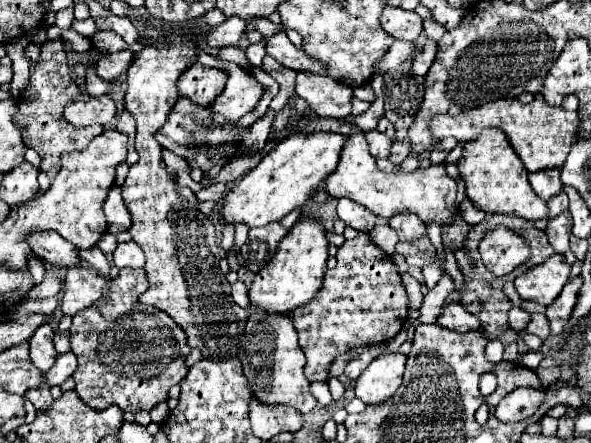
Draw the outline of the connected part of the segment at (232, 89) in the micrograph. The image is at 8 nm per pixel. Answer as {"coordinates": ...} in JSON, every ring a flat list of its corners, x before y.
{"coordinates":[[201,50,198,51,196,62,204,66,228,69,226,89,220,93,220,97,216,97,212,105,214,121,218,125,238,121,242,115,250,113,258,105,264,93,264,85,256,81,248,71,240,69,236,63,222,61]]}

